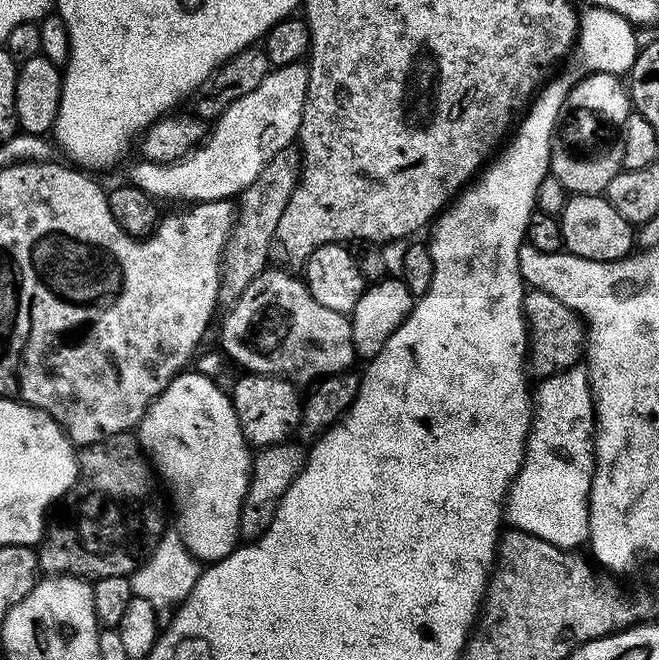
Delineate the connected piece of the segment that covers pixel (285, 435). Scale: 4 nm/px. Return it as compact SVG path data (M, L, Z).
M241 375L241 380L230 388L232 405L236 411L238 422L242 426L242 434L249 445L257 449L271 444L280 444L283 440L291 440L297 434L304 419L302 392L291 380L283 380L280 376Z

